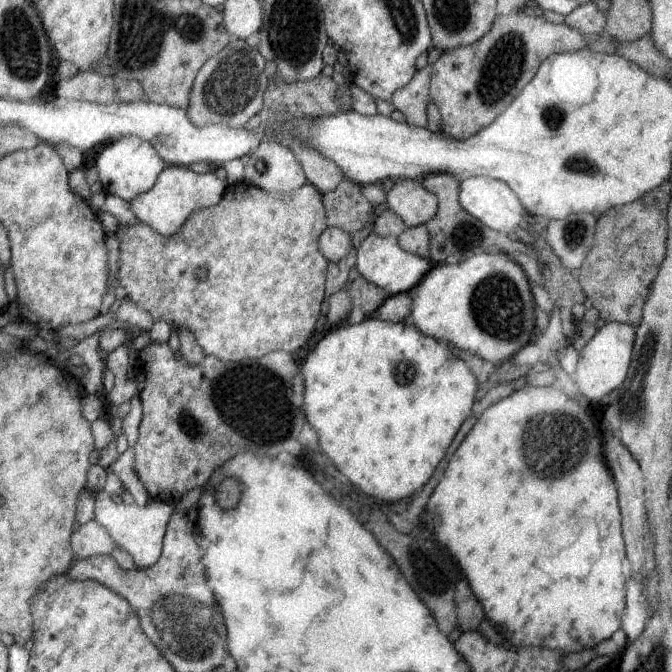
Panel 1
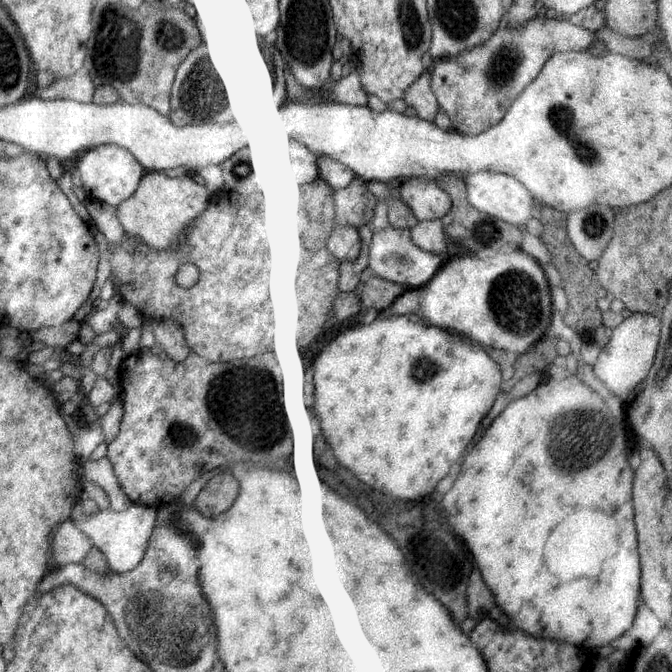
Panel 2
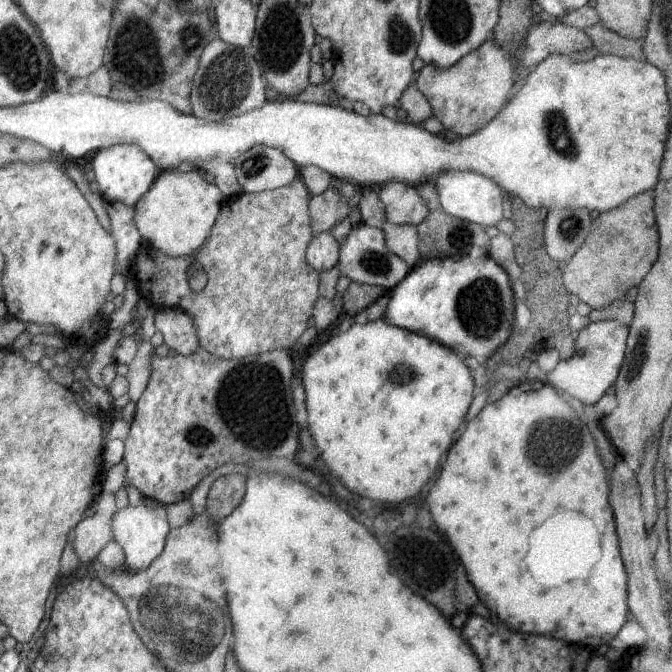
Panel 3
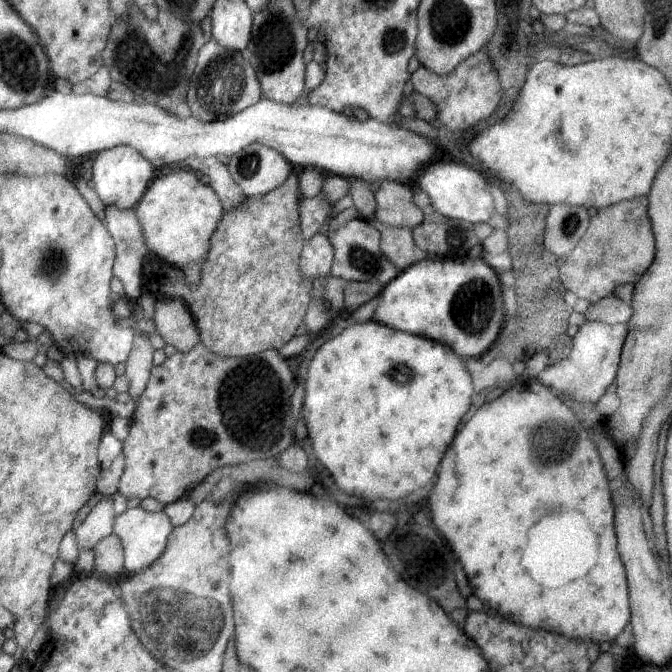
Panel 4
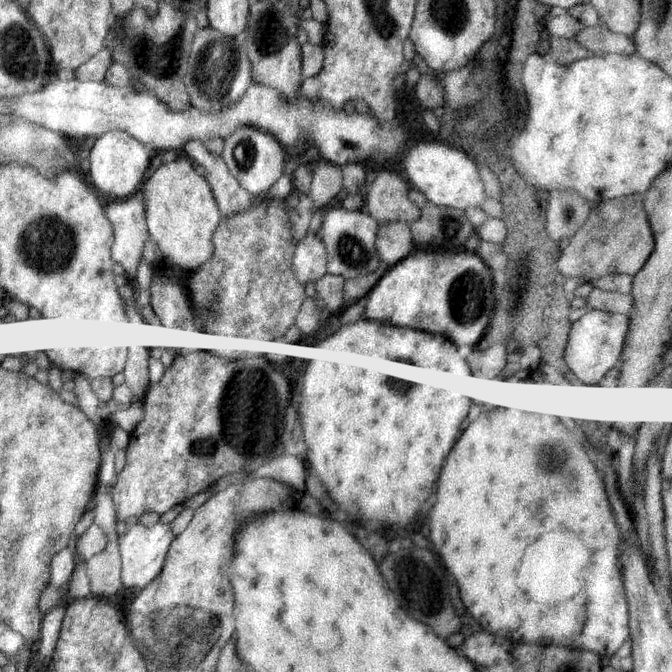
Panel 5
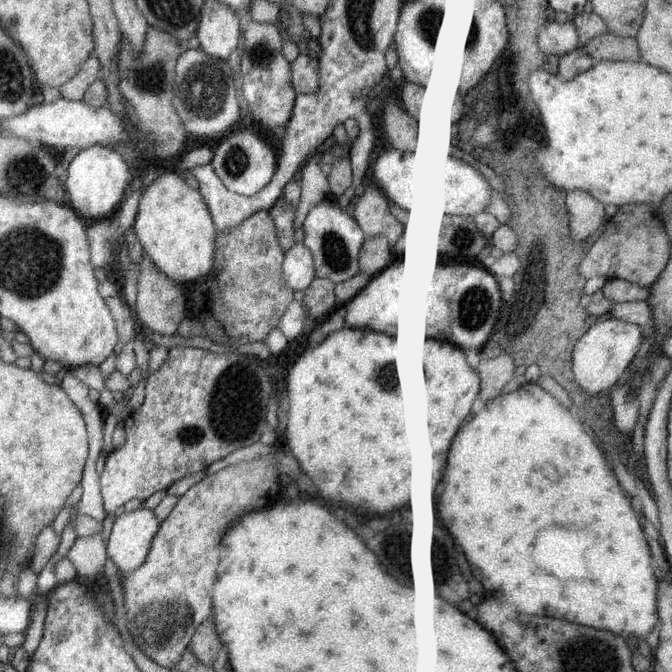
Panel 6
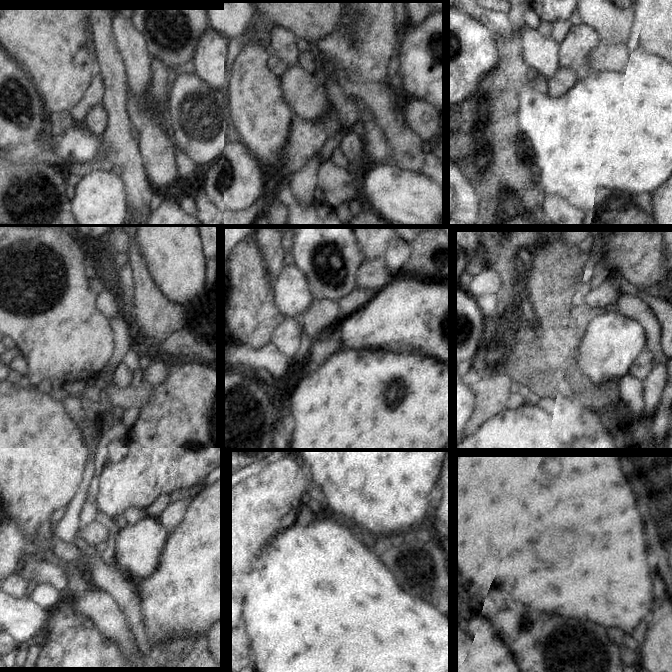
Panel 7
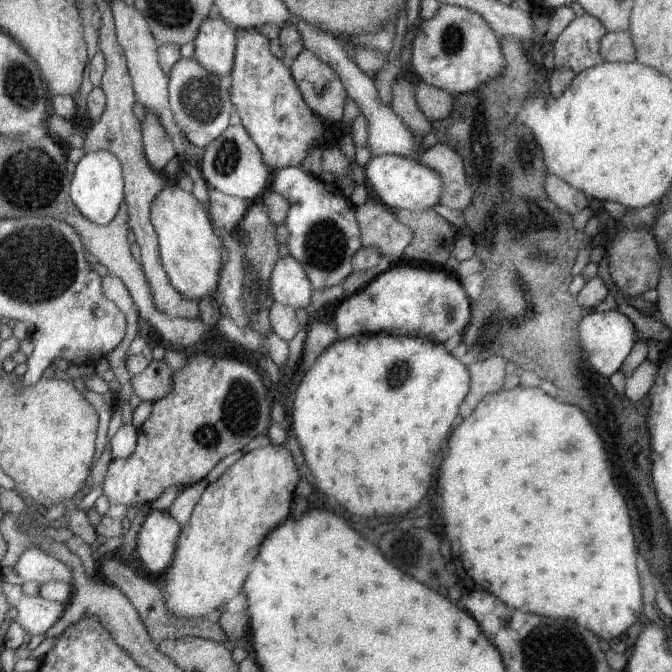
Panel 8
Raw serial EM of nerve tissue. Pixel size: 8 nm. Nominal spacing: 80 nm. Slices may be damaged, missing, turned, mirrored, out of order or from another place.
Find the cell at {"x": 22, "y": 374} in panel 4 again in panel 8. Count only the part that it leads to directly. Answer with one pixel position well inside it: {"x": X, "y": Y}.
{"x": 45, "y": 437}

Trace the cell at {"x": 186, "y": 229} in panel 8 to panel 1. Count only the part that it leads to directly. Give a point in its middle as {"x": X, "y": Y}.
{"x": 179, "y": 191}

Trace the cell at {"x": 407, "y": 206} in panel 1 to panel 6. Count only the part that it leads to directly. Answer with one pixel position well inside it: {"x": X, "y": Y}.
{"x": 373, "y": 212}

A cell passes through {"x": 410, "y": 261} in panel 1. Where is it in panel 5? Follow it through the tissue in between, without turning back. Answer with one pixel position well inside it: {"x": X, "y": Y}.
{"x": 350, "y": 238}

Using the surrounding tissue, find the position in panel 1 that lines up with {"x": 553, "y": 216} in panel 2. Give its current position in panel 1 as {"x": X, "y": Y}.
{"x": 532, "y": 220}

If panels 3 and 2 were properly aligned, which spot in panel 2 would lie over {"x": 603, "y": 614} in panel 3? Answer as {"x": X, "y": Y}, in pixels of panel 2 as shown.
{"x": 613, "y": 612}

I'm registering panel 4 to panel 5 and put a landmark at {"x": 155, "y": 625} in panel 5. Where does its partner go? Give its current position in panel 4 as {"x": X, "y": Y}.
{"x": 156, "y": 611}

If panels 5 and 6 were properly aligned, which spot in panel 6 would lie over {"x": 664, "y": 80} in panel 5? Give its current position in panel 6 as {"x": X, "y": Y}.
{"x": 671, "y": 86}

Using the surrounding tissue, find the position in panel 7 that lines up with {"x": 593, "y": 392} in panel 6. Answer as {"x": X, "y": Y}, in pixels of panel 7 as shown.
{"x": 601, "y": 388}

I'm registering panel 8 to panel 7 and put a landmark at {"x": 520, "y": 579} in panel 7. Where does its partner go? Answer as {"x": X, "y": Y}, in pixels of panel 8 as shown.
{"x": 507, "y": 582}

